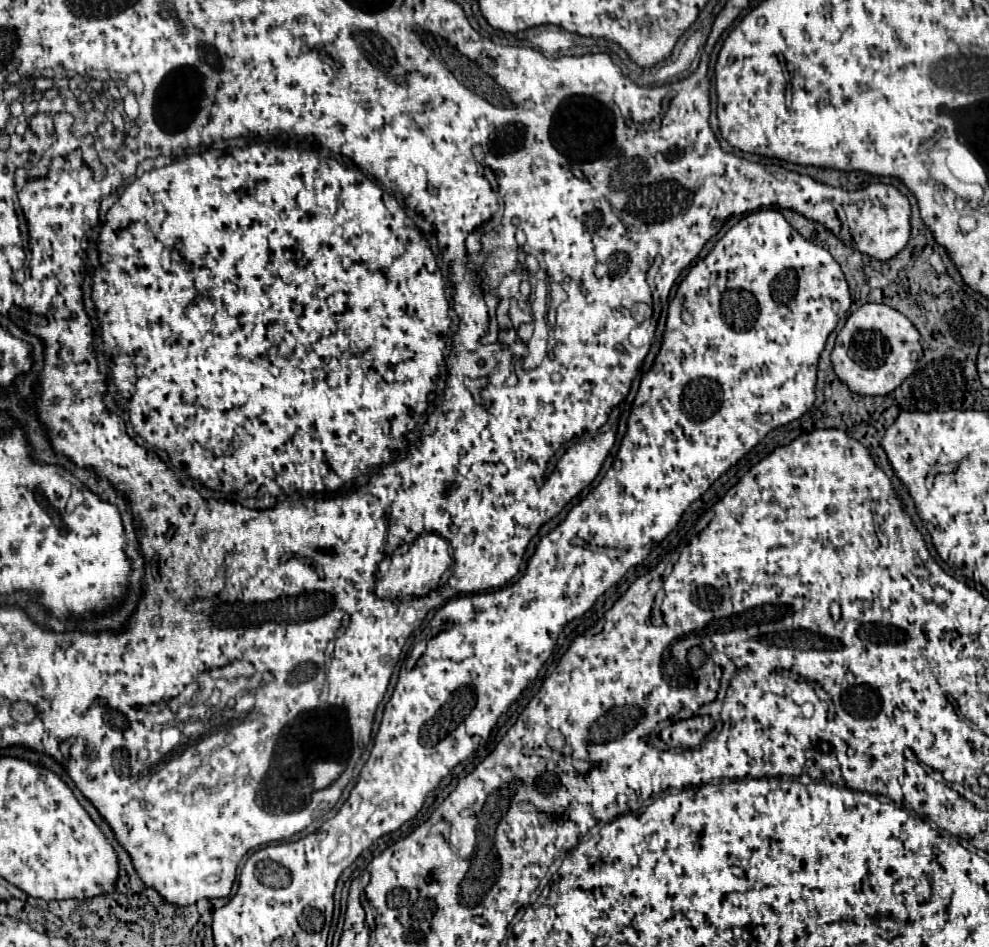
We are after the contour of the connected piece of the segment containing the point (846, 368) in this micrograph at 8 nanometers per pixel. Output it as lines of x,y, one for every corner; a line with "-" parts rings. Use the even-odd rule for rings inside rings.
867,303
851,313
845,327
837,333
837,343
831,351
831,363
835,375
853,393
887,395
913,373
917,365
915,353
919,353
919,349
919,333
905,315
883,303

